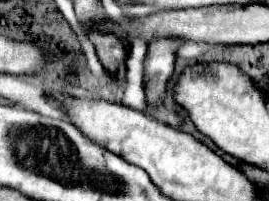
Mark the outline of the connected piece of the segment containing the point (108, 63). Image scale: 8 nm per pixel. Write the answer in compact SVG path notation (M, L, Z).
M95 27L93 31L89 33L89 41L95 43L95 49L97 49L97 57L99 61L103 63L103 67L111 73L111 75L117 75L117 69L121 63L125 63L127 59L127 45L115 37L115 35L105 35L105 33L99 33Z

